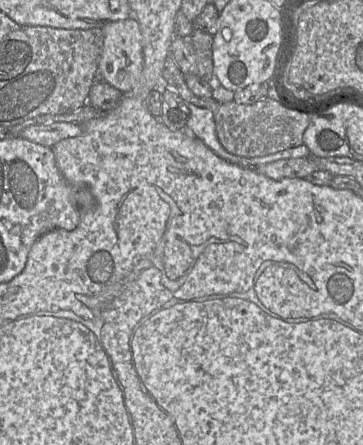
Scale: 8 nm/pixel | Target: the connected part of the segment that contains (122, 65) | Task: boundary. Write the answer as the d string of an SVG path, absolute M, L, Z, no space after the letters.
M130 16L111 22L102 28L104 43L98 64L98 80L102 80L124 93L129 93L138 83L143 69L142 34L137 20Z

